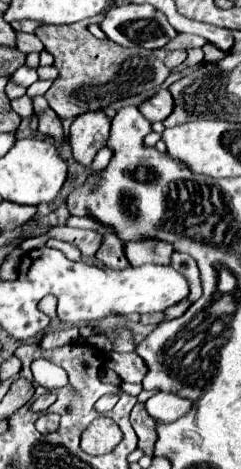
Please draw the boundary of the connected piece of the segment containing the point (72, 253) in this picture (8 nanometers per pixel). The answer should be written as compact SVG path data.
M49 238L49 240L47 240L47 246L61 250L69 260L81 260L81 252L79 252L79 248L75 248L75 246L69 244L69 242L61 242L61 240Z

